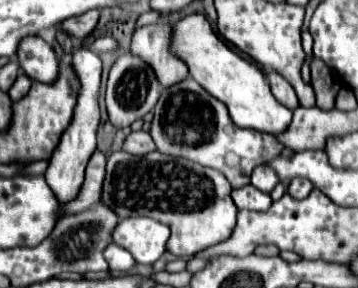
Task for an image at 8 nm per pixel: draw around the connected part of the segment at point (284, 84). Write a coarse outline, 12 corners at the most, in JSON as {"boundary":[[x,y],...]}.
{"boundary":[[266,69],[272,95],[294,111],[298,107],[292,85],[280,73]]}

